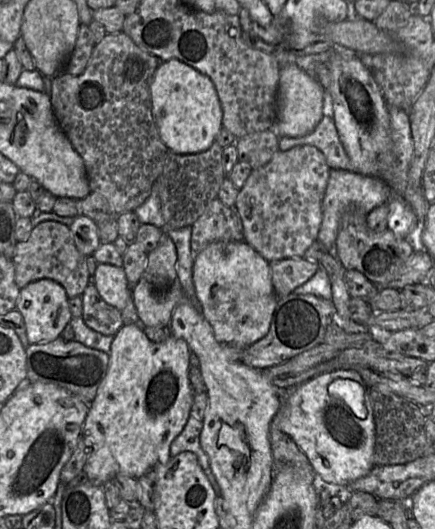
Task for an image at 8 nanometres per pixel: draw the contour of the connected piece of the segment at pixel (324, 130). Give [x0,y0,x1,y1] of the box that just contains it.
[279,115,355,171]

